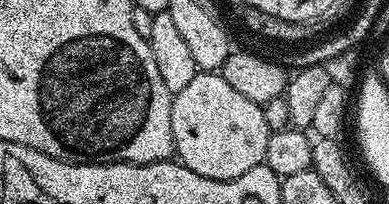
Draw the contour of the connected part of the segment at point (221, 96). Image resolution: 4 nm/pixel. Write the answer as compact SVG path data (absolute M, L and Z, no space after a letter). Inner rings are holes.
M204 71L172 96L172 137L177 162L209 179L235 179L265 160L272 132L264 121L263 104L248 101L220 73Z

